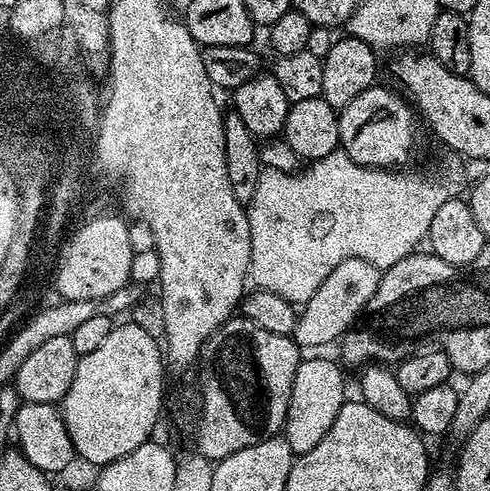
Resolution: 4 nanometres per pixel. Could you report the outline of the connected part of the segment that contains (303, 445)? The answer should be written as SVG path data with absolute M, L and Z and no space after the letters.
M303 356L298 362L296 379L292 379L292 399L288 403L288 415L284 426L288 447L292 447L296 455L312 451L312 447L320 444L320 439L324 439L324 435L332 431L336 415L340 415L342 406L348 400L346 377L342 374L343 366L335 361L329 361L326 357Z

